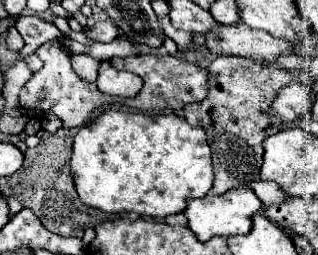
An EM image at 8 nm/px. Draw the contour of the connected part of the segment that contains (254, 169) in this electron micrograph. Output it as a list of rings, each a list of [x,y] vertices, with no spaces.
[[[219,56],[207,68],[209,90],[207,98],[183,108],[183,118],[193,126],[203,126],[207,142],[213,150],[213,188],[209,194],[225,194],[235,186],[247,186],[259,176],[263,162],[263,140],[281,130],[281,122],[271,112],[271,102],[277,92],[295,80],[287,70],[261,66],[241,56]]]

